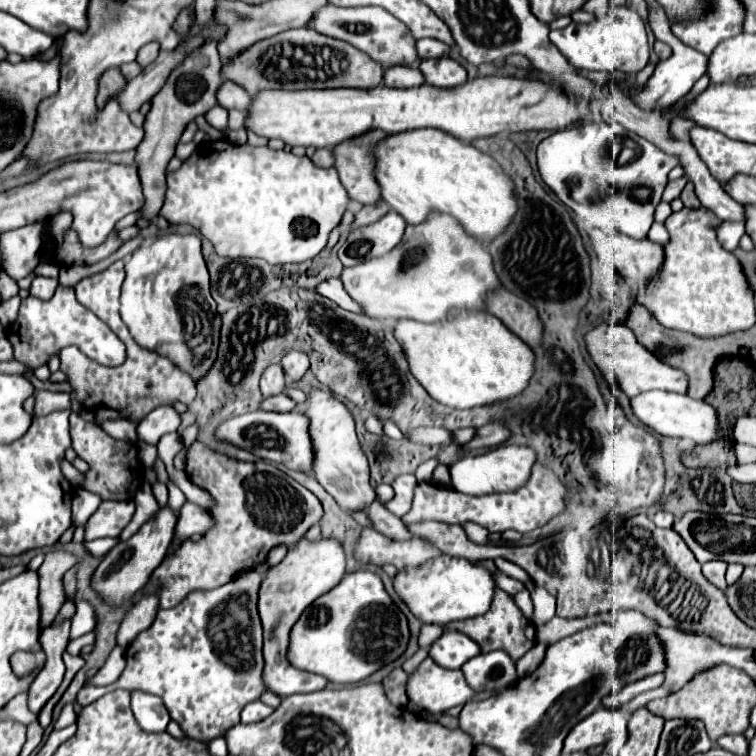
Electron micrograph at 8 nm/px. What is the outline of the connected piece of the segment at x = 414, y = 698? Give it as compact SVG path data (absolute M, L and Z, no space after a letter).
M425 658L407 678L409 700L431 714L465 704L473 694L461 670L441 668L431 658Z

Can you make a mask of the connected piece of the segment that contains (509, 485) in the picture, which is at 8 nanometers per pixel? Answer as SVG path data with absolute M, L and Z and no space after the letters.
M501 444L485 454L465 456L449 466L451 472L451 486L463 494L497 494L497 492L513 492L521 488L527 478L531 476L531 468L535 464L535 452L527 446L513 446Z

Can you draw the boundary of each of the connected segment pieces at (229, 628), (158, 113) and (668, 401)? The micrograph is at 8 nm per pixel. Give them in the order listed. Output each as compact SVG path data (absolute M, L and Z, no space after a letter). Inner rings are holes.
M255 570L247 572L245 576L239 576L225 586L213 588L213 590L195 590L191 592L179 606L171 610L159 610L153 626L137 636L133 644L125 650L127 666L123 674L117 678L117 682L109 686L83 686L77 694L77 702L81 706L87 706L95 702L97 698L105 696L107 692L113 692L115 688L123 690L145 690L149 694L159 696L167 710L171 720L175 720L183 734L193 740L211 742L213 738L225 736L227 730L235 724L239 724L239 714L245 704L259 700L261 692L265 690L261 672L263 672L263 632L261 632L261 620L257 614L257 590L263 576ZM183 636L189 636L191 642L183 644Z
M207 42L207 44L199 46L191 56L187 56L183 60L183 64L169 74L167 84L155 94L155 98L151 98L151 110L149 110L145 124L143 124L145 136L143 136L141 144L135 148L135 164L139 170L143 198L145 198L145 204L139 210L141 218L151 222L159 214L161 204L163 204L163 194L167 190L165 166L173 158L175 146L177 146L185 126L193 118L205 114L209 108L213 108L217 104L215 92L217 92L219 84L221 84L219 52L217 52L215 42Z
M649 390L647 394L639 394L631 398L631 410L641 424L655 430L661 436L669 438L689 438L697 444L707 444L717 438L717 412L703 400L689 398L687 394Z

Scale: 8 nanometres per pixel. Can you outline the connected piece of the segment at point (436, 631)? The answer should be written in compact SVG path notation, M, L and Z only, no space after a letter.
M423 624L423 626L421 626L421 632L419 632L419 638L417 638L419 648L429 648L441 634L443 634L443 628L441 628L441 626Z

